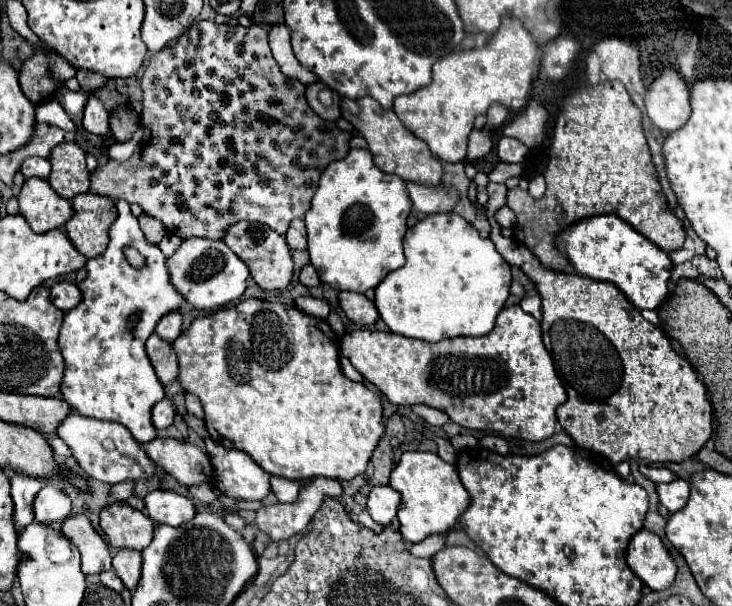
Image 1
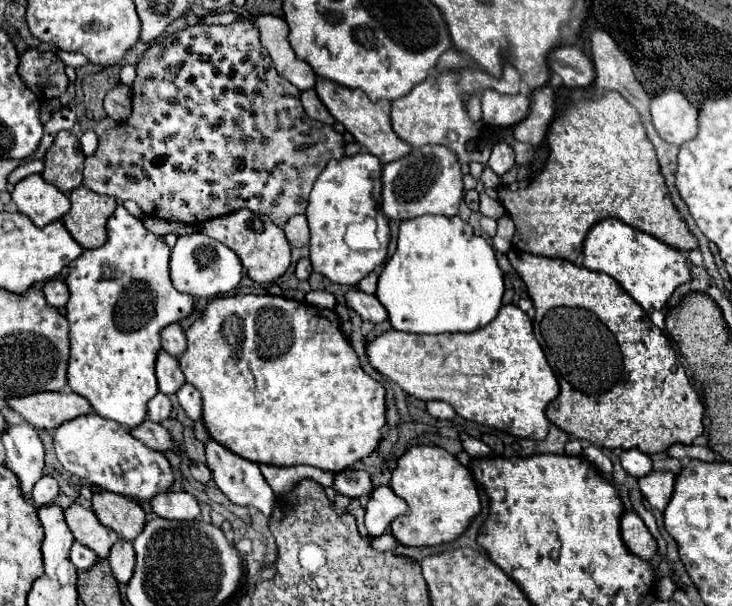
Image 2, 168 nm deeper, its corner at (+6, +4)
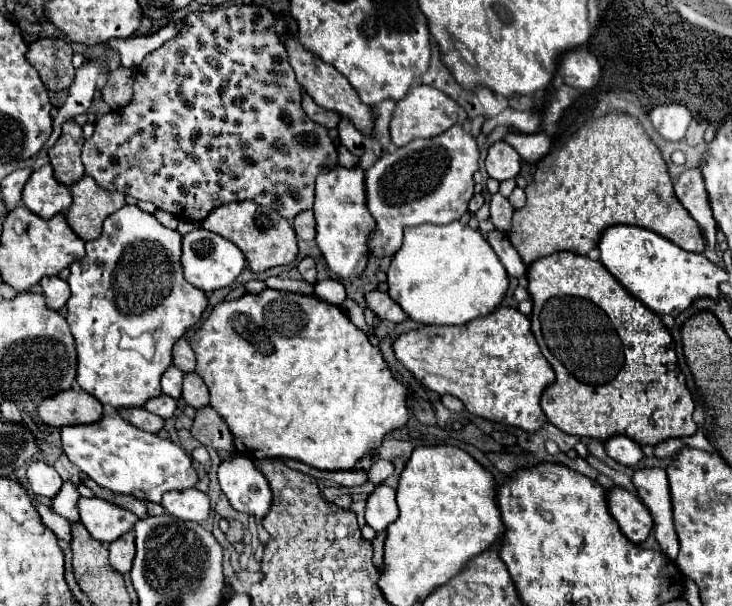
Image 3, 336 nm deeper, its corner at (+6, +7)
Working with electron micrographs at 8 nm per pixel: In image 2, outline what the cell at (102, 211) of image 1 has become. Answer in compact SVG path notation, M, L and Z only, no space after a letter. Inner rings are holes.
M79 186L69 192L69 200L71 210L63 216L63 224L69 234L85 250L103 246L107 240L105 222L117 208L115 198L95 194L93 190Z

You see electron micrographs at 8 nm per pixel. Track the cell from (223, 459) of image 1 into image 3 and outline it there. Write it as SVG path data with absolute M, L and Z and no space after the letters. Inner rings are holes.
M231 455L231 461L223 461L219 467L219 483L235 511L265 517L271 507L271 489L267 479L257 471L251 459Z

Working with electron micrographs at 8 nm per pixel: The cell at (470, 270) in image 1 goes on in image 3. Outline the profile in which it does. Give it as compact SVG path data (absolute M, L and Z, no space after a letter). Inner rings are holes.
M459 221L449 225L417 225L405 229L403 247L395 253L391 259L391 267L387 271L387 283L389 283L389 295L401 305L401 309L417 323L425 325L465 325L473 321L475 317L491 313L501 299L505 297L505 291L509 287L507 271L487 239L471 229L469 225L463 225Z

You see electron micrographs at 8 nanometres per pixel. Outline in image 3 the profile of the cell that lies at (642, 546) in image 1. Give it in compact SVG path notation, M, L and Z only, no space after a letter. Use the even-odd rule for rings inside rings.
M613 487L607 491L607 507L629 541L643 543L649 537L653 529L653 519L649 509L635 493L623 487Z

